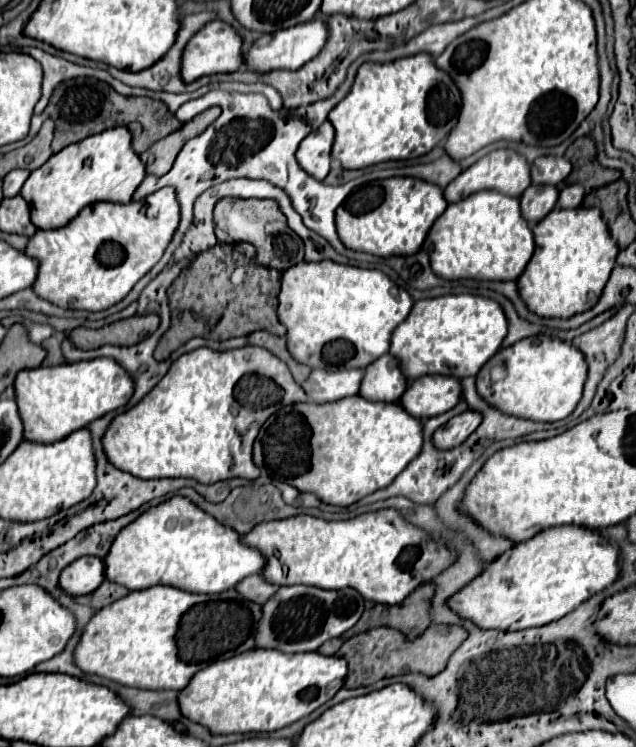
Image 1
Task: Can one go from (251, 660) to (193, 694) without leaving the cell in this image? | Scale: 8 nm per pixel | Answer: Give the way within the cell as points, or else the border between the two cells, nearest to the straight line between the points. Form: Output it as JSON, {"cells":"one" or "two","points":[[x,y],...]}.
{"cells":"one","points":[[217,668]]}

